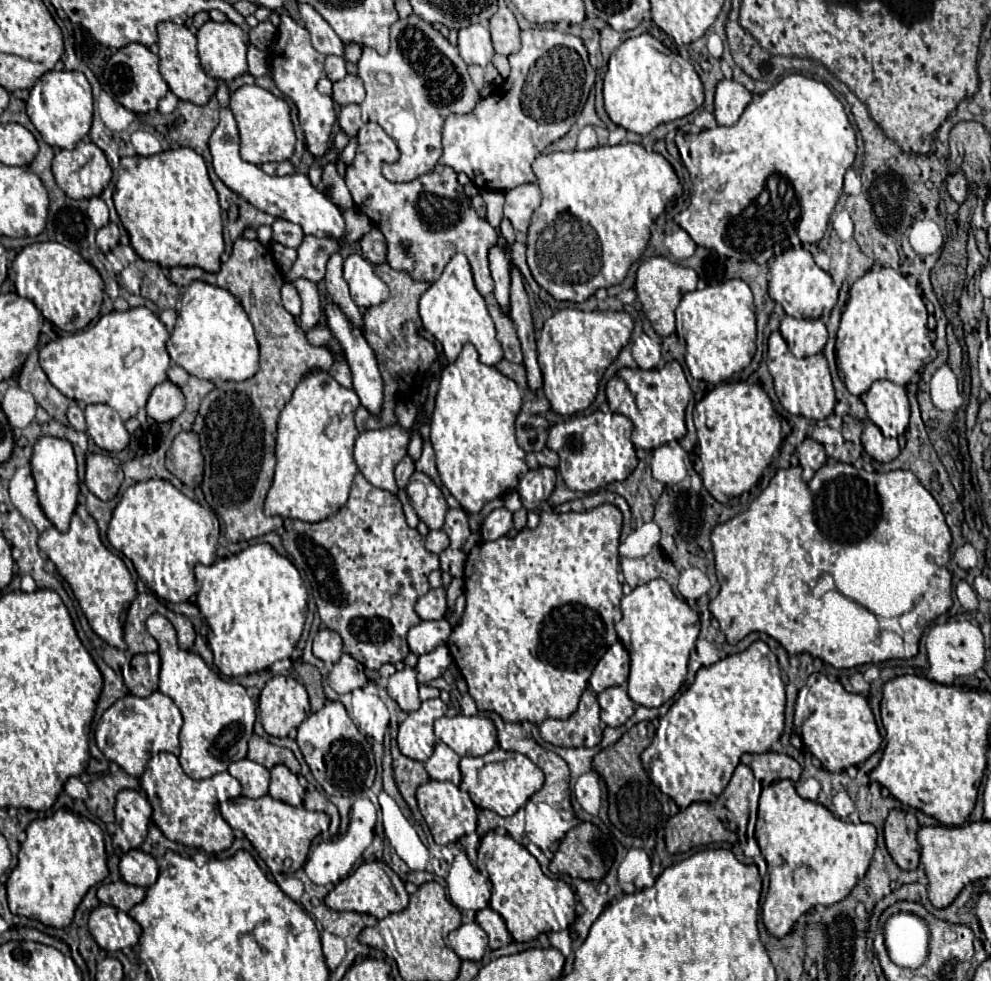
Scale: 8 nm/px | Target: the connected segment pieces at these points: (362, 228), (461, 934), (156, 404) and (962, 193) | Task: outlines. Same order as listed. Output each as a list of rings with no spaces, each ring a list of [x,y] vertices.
[[[356,207],[346,211],[346,243],[358,241],[370,229],[372,229],[372,223],[370,223],[370,219],[362,211],[358,211]]]
[[[468,921],[448,935],[448,945],[460,959],[482,961],[488,947],[488,935],[476,921]]]
[[[164,381],[164,383],[156,385],[146,403],[148,417],[152,417],[158,423],[172,421],[174,417],[178,417],[182,413],[182,409],[184,409],[182,391],[172,381]]]
[[[960,169],[950,175],[950,179],[948,179],[948,193],[952,195],[952,199],[956,203],[962,203],[966,199],[966,195],[968,195],[968,181],[966,181],[966,177],[964,177],[964,173]]]

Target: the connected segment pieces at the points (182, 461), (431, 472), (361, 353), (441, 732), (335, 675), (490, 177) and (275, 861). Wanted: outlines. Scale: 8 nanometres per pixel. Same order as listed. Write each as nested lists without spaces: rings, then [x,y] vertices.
[[[186,431],[176,435],[166,453],[166,469],[170,469],[170,473],[192,489],[202,483],[202,453],[196,433]]]
[[[424,441],[422,445],[422,457],[416,461],[416,471],[422,471],[426,473],[428,477],[432,477],[432,481],[440,487],[442,481],[436,473],[436,465],[434,465],[434,449],[432,449],[432,443],[430,441]]]
[[[326,305],[326,321],[330,325],[330,331],[334,333],[334,337],[338,337],[338,345],[342,345],[344,357],[348,361],[350,373],[352,373],[352,385],[354,391],[358,393],[362,405],[370,411],[370,413],[378,413],[382,407],[382,375],[378,369],[378,361],[376,355],[372,353],[372,349],[368,347],[364,333],[360,329],[354,329],[354,325],[350,325],[350,321],[346,321],[346,317],[342,317],[342,309],[338,309],[338,305]]]
[[[440,717],[434,723],[436,737],[460,757],[480,757],[496,747],[496,727],[488,717]]]
[[[342,655],[338,663],[334,663],[330,675],[328,675],[328,685],[336,693],[350,693],[358,687],[364,687],[368,683],[366,673],[362,671],[360,663],[354,661],[350,655]]]
[[[528,29],[522,31],[520,37],[522,49],[508,57],[512,73],[498,89],[498,93],[480,99],[474,111],[466,115],[452,113],[444,121],[442,129],[444,153],[440,157],[440,163],[450,165],[456,173],[466,173],[480,191],[504,191],[522,183],[536,181],[536,175],[532,173],[530,167],[532,161],[552,141],[564,137],[570,131],[594,85],[594,69],[590,67],[588,51],[578,37],[554,29]]]
[[[264,795],[260,799],[248,799],[238,797],[220,803],[222,817],[230,823],[232,829],[238,829],[246,835],[246,839],[254,845],[260,859],[268,865],[272,873],[282,875],[294,875],[302,865],[306,863],[312,839],[328,829],[330,817],[326,813],[308,811],[304,807],[292,807],[284,801],[272,799],[270,795]]]

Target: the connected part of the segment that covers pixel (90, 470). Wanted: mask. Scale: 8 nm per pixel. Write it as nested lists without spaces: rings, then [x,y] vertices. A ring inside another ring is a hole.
[[[92,453],[86,457],[86,487],[102,501],[112,499],[124,480],[122,469],[112,461],[110,455]]]

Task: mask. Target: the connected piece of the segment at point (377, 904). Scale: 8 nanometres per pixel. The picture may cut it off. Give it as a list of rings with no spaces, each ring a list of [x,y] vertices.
[[[382,861],[362,863],[350,877],[340,881],[324,899],[324,903],[332,911],[354,911],[354,913],[368,913],[376,919],[384,919],[392,913],[404,911],[409,904],[410,895],[404,889],[402,879]]]

